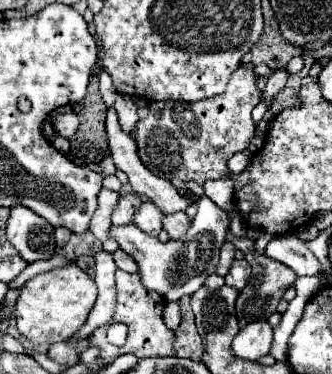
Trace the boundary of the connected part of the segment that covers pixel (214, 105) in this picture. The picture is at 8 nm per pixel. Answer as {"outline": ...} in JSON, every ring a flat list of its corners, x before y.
{"outline":[[241,64,235,74,231,76,227,90,223,94,217,94,213,98,205,98,199,102,151,102,149,104,149,116,137,124,137,148,141,162,159,178,173,180,179,178,183,182,197,182,205,184,207,180,219,180,227,178,231,172,227,168,229,158,235,152,241,152,249,146,251,138,255,136,255,122,251,120,251,110,259,104,259,88,257,88,257,74,253,64]]}

